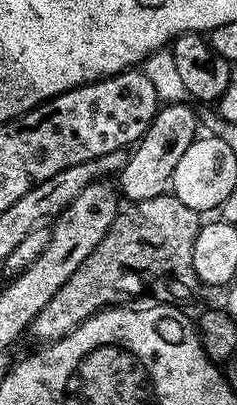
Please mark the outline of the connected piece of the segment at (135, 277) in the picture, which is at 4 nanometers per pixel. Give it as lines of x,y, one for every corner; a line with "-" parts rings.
163,195
127,204
112,223
108,235
100,239
96,251
72,271
72,279
36,315
29,332
34,333
38,343
58,341
103,309
125,306
126,297
146,297
151,293
154,296
151,298
158,303
186,303
182,301
200,289
192,267
192,247
199,228
198,210
184,207
176,196

